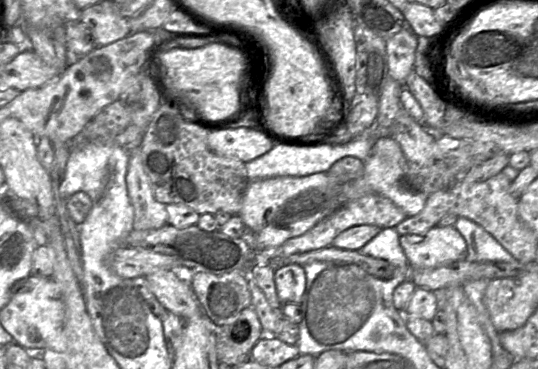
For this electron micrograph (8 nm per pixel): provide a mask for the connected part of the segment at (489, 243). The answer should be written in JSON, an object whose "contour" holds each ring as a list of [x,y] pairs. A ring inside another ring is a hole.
{"contour":[[[459,217],[454,228],[466,241],[467,253],[464,260],[467,262],[514,262],[513,256],[475,222]]]}

